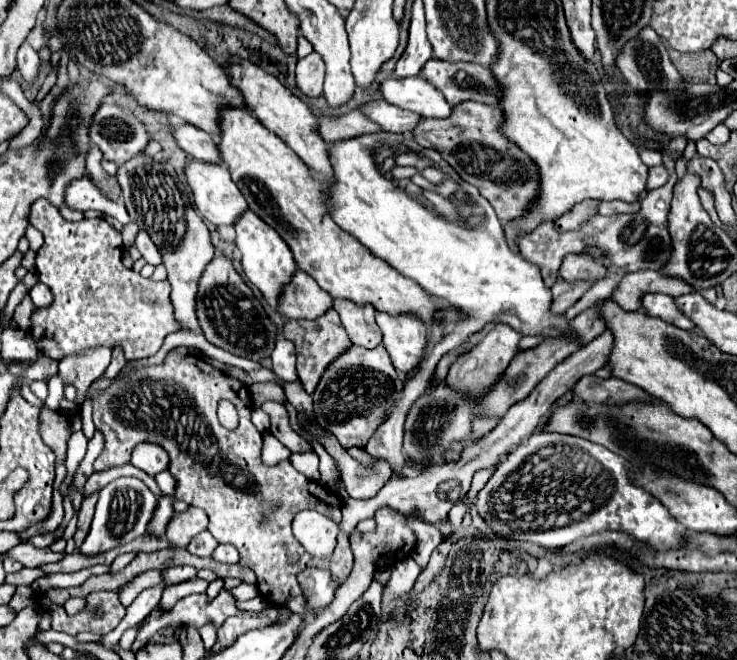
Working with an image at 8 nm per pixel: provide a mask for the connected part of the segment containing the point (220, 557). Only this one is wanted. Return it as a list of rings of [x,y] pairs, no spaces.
[[[219,544],[213,552],[215,553],[215,557],[213,557],[212,554],[212,558],[221,563],[238,563],[239,561],[235,561],[235,559],[229,559],[229,549],[231,549],[231,553],[237,553],[237,555],[239,555],[238,551],[235,551],[236,548],[233,545]]]

